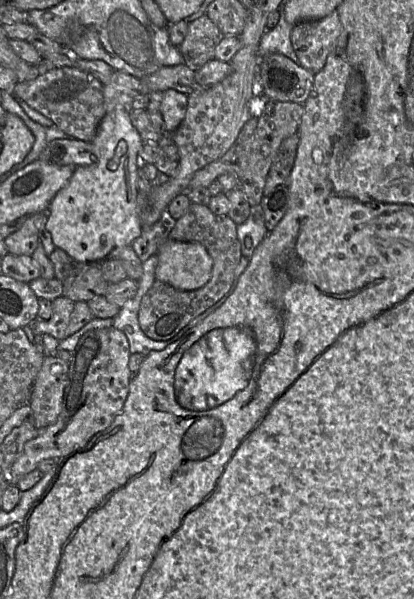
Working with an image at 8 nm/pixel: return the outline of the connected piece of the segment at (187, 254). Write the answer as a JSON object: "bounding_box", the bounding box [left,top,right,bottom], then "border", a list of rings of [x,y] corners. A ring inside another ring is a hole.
{"bounding_box":[156,239,213,290],"border":[[[167,239],[158,249],[157,257],[156,280],[178,290],[199,289],[211,277],[213,260],[198,242]]]}

